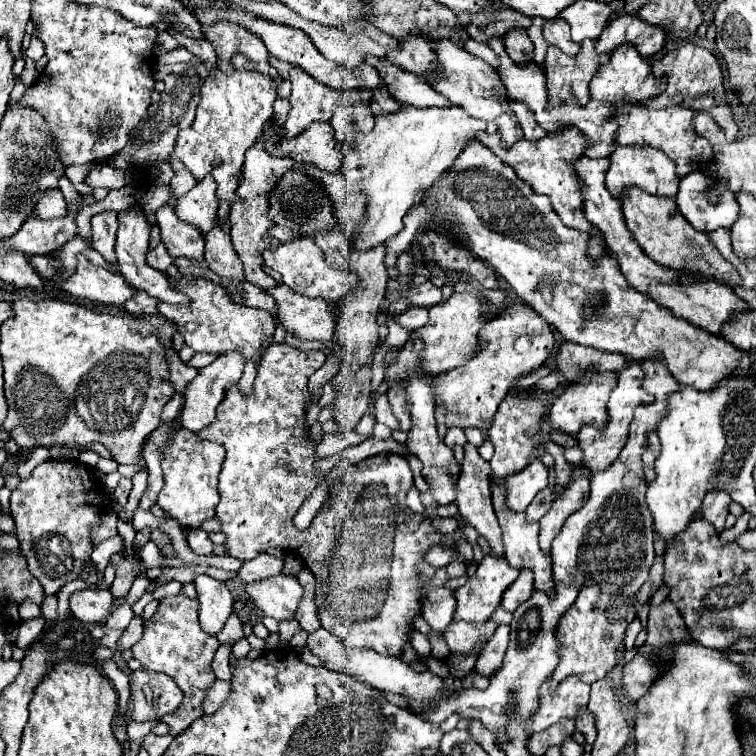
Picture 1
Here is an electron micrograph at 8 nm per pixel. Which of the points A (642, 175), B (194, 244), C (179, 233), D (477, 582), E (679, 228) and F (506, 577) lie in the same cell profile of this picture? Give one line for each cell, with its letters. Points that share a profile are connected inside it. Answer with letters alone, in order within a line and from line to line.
A
B C
D F
E

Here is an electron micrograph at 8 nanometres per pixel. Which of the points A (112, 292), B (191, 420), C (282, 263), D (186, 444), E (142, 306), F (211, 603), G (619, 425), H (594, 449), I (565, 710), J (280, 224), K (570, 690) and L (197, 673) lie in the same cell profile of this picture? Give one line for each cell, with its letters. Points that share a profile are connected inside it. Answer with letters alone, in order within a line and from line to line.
A
B
C
D
E
F
G H
I K
J
L

